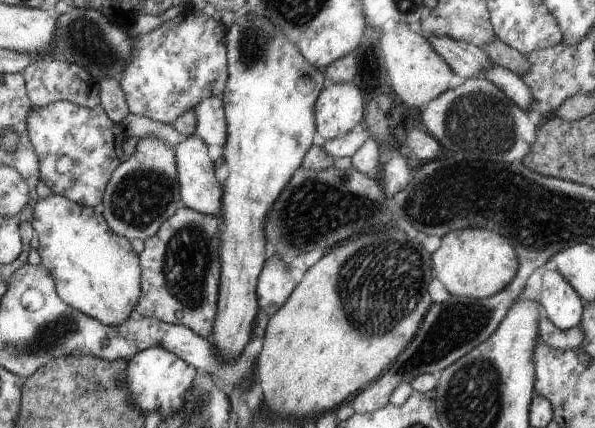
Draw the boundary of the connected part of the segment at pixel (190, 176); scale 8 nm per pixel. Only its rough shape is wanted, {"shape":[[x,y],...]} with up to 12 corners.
{"shape":[[206,143],[174,150],[184,206],[221,217],[224,192]]}

